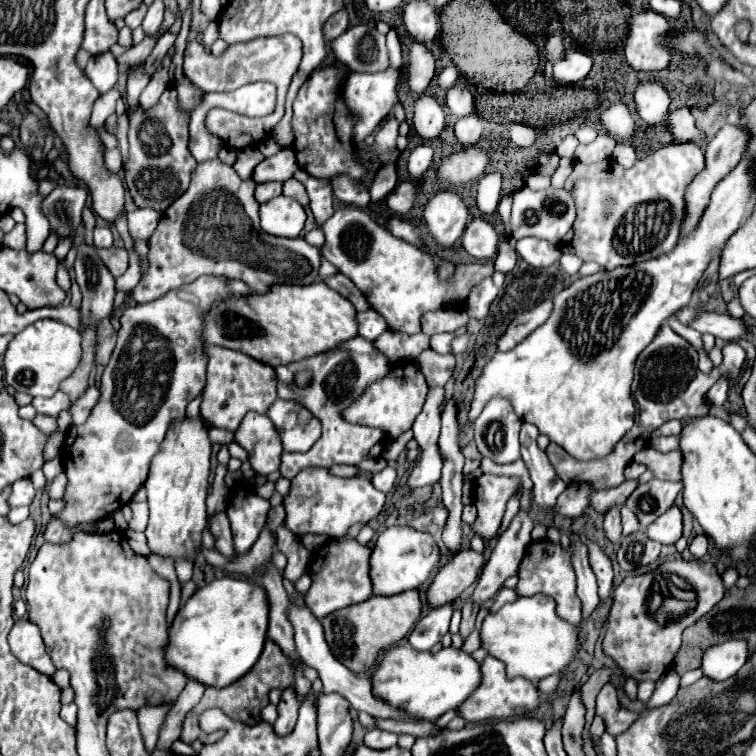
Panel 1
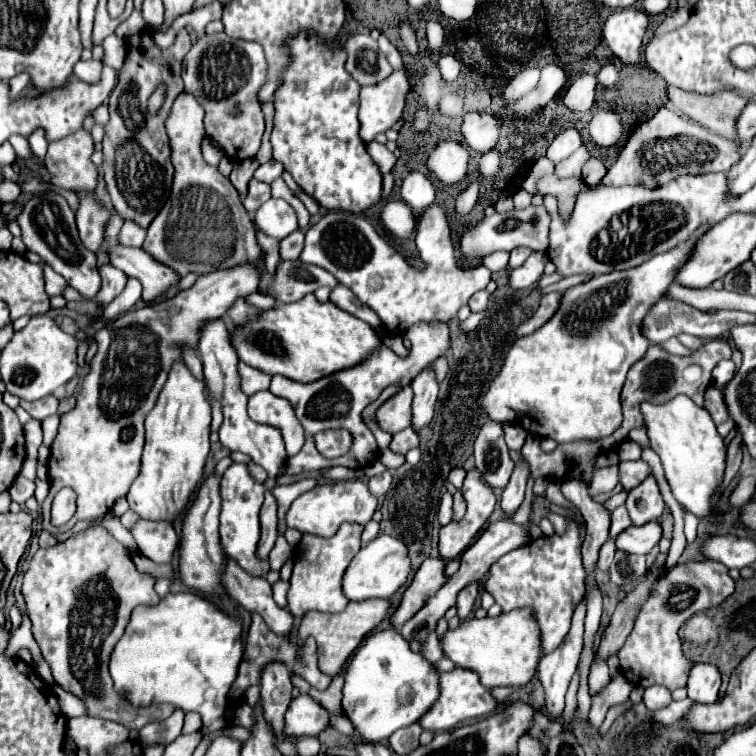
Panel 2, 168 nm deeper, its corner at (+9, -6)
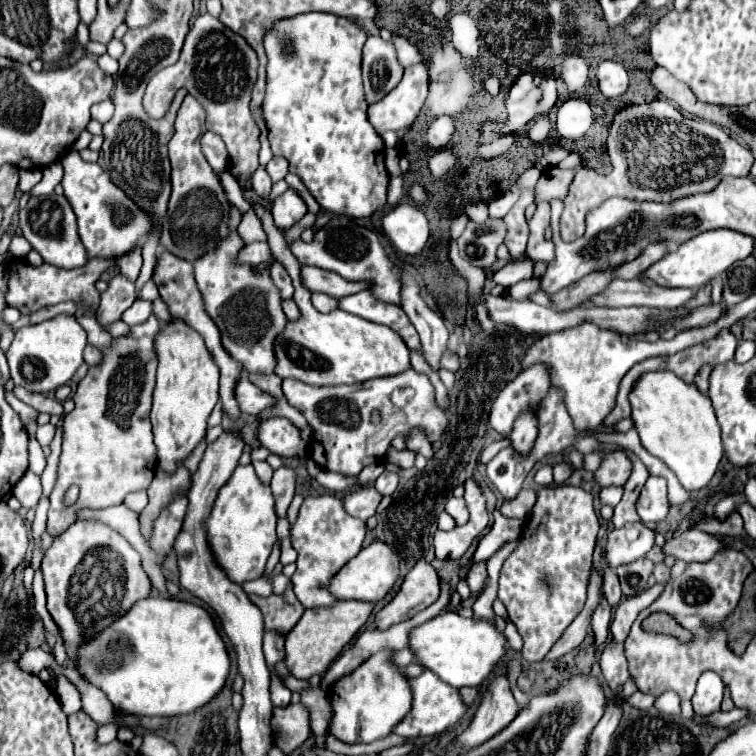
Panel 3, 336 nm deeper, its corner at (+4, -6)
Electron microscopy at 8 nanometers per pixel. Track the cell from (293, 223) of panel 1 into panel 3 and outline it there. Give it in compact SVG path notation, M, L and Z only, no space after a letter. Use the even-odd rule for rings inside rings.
M288 188L282 196L278 196L272 202L272 216L274 216L276 226L280 228L294 226L306 212L308 212L306 202L292 188Z

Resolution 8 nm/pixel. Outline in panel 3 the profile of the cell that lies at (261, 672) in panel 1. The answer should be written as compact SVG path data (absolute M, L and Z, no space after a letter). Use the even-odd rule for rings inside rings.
M292 584L284 590L284 594L270 594L270 596L248 596L252 604L256 604L264 616L264 628L266 630L280 630L280 634L288 634L292 626L300 620L304 606L292 592Z

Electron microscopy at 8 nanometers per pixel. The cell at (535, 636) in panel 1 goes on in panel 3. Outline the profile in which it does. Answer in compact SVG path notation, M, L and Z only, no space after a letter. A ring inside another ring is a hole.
M446 610L432 620L412 628L408 634L408 646L416 658L416 662L434 672L442 682L462 688L462 686L480 686L490 674L494 674L496 664L504 656L506 638L494 622L480 618L462 618L454 610Z

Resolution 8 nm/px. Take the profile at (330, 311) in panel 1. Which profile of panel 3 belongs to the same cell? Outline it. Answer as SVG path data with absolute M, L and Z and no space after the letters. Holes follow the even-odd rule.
M284 238L272 242L270 250L272 256L276 256L276 262L280 262L292 276L296 288L294 300L302 312L302 318L288 322L284 334L280 334L280 338L276 340L276 374L280 378L296 378L312 386L336 386L394 376L410 368L410 350L396 332L344 310L334 310L332 314L318 312L310 302L310 290L302 286L302 264L290 254Z

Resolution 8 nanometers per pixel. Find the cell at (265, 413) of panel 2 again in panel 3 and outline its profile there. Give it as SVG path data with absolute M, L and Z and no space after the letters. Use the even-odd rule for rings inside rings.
M242 374L236 382L236 388L234 388L234 396L238 400L238 406L242 412L246 414L252 414L252 416L260 416L260 412L268 406L274 404L274 398L264 394L258 386L254 386L250 380L248 380L248 374Z

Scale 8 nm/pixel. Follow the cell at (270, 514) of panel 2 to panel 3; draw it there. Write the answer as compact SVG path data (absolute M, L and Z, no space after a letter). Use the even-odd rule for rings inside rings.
M280 466L278 470L274 470L274 478L272 478L272 494L276 498L276 514L278 516L286 516L286 510L292 502L294 496L294 486L296 486L296 472L290 466Z

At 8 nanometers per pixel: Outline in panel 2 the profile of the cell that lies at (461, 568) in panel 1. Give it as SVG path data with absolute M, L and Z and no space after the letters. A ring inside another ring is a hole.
M427 558L421 568L417 570L411 586L405 590L403 600L397 608L397 612L393 614L393 626L399 628L403 626L403 622L407 622L409 618L413 618L423 604L427 602L427 598L435 596L437 590L447 582L445 576L445 560L443 558Z

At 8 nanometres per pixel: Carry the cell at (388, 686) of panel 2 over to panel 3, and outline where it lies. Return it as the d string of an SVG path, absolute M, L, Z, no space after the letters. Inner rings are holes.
M374 654L372 658L368 658L368 662L364 662L364 666L358 666L352 674L334 682L334 686L328 692L332 712L334 712L332 720L328 724L328 734L330 736L334 736L336 740L340 740L344 744L374 742L378 738L386 738L388 734L392 734L392 726L396 726L396 722L400 722L400 718L404 718L404 714L408 714L410 704L412 704L412 694L408 690L408 680L400 672L400 668L396 668L392 664L390 656L392 654Z

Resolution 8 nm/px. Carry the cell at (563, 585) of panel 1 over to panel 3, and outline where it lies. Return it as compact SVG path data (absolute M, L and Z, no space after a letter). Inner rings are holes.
M562 484L556 488L540 488L536 496L536 504L530 516L524 520L518 548L504 560L498 582L498 598L508 608L508 618L514 622L520 636L524 638L522 658L528 662L544 660L548 650L584 608L586 588L592 574L592 552L598 534L598 516L592 508L592 496L582 488Z

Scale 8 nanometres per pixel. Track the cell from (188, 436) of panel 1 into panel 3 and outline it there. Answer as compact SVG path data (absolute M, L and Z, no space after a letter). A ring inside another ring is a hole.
M172 318L160 332L154 336L154 352L158 356L158 372L156 372L156 388L154 388L154 406L152 406L152 432L154 442L158 446L158 466L166 472L174 472L176 464L182 462L200 440L206 436L206 420L212 408L218 402L218 378L220 370L204 344L204 338L190 328L182 318Z

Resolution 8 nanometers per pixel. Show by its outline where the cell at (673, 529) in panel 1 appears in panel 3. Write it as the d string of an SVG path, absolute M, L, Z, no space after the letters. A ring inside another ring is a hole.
M642 522L614 528L606 536L604 560L608 560L608 566L612 570L616 570L618 566L630 564L646 556L652 546L654 546L654 532L646 528Z

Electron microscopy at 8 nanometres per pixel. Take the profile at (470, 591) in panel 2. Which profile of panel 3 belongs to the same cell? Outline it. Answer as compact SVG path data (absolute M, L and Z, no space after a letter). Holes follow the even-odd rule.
M474 562L472 568L468 570L468 576L466 576L472 594L478 594L482 590L486 578L488 578L488 574L486 574L486 562Z

